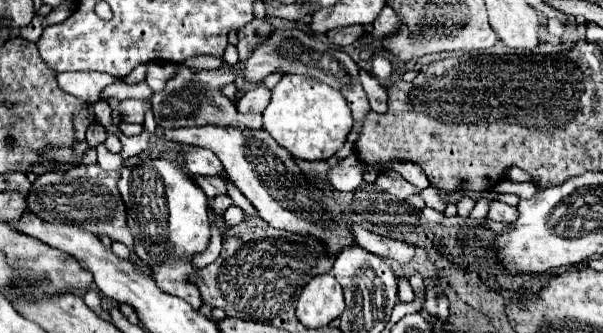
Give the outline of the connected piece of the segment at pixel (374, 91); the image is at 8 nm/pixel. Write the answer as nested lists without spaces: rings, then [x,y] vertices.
[[[360,68],[360,82],[362,82],[364,90],[366,90],[368,100],[370,100],[370,108],[372,108],[374,112],[380,112],[380,114],[386,112],[388,96],[386,96],[384,86],[380,86],[378,80],[376,80],[374,76],[370,76],[370,74],[368,74],[366,70],[362,70],[362,68]]]

